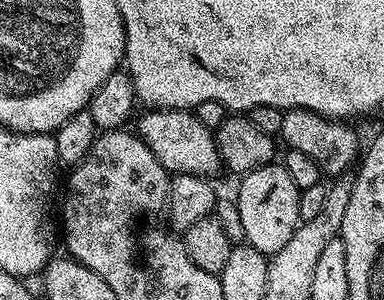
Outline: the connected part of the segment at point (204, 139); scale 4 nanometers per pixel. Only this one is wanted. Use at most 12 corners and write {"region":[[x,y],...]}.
{"region":[[150,109],[136,133],[170,175],[222,173],[193,110]]}

